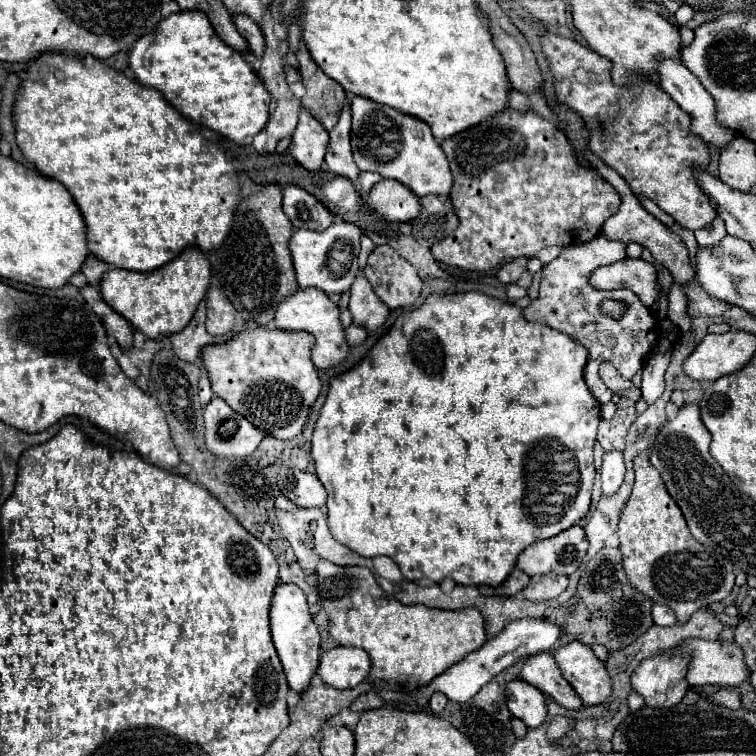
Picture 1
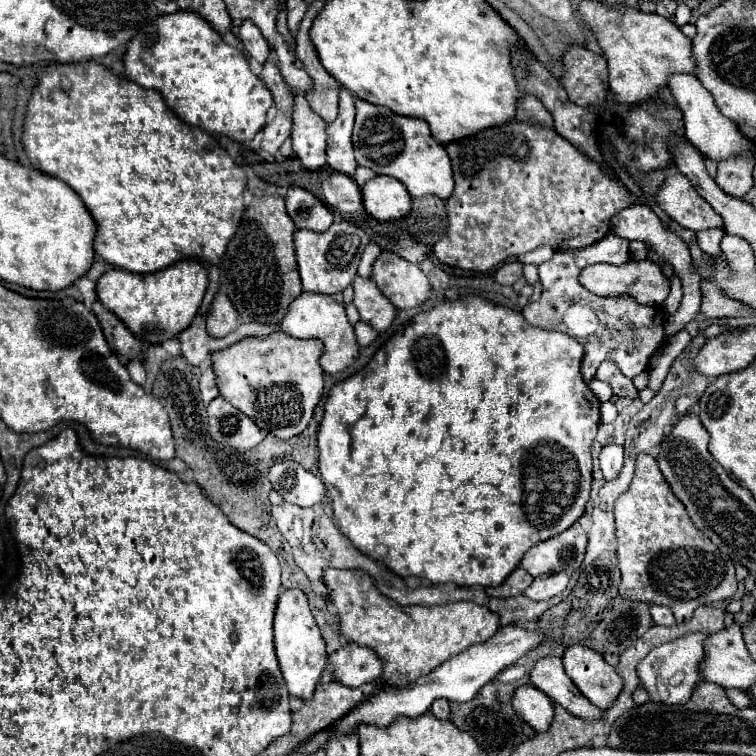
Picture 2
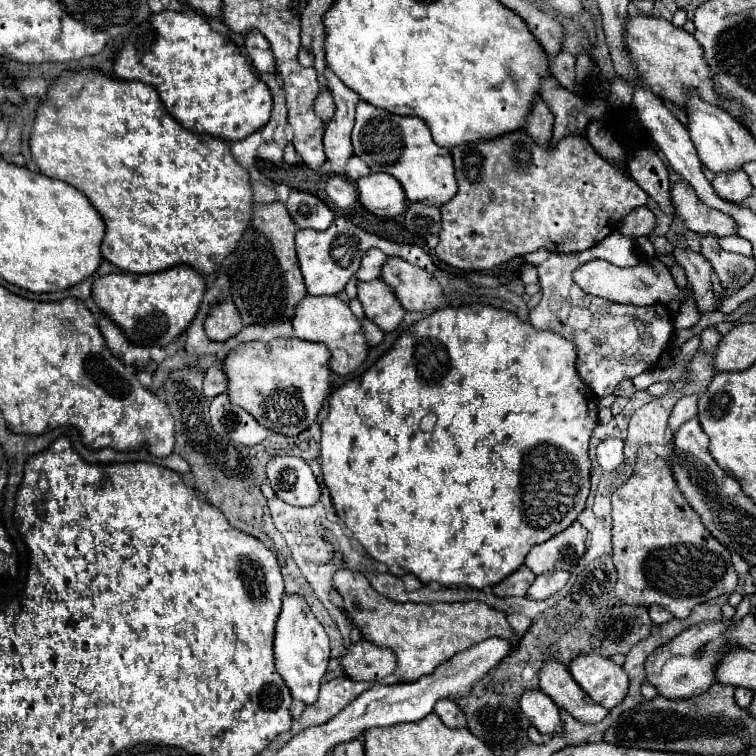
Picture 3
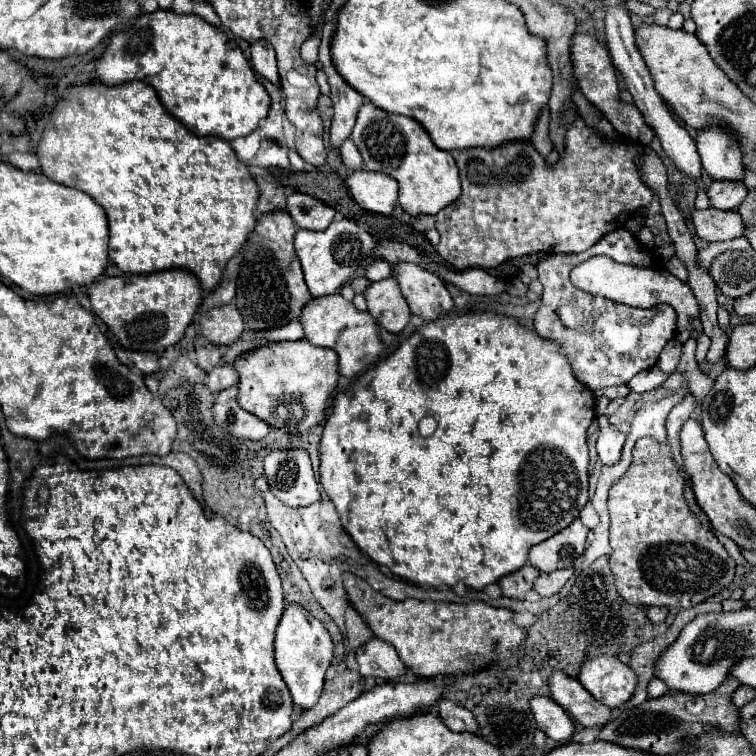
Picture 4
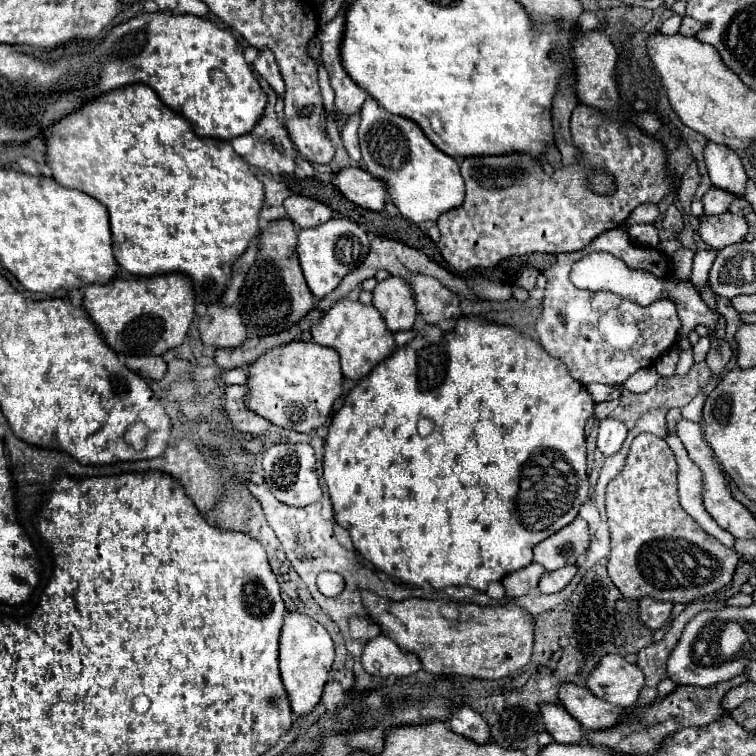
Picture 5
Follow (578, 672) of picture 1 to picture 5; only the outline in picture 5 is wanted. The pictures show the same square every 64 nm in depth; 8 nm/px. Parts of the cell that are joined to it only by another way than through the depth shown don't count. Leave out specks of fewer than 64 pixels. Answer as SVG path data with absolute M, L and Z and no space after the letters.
M608 654L588 676L588 688L594 696L616 704L634 706L644 686L644 674L636 664L626 662L620 654Z

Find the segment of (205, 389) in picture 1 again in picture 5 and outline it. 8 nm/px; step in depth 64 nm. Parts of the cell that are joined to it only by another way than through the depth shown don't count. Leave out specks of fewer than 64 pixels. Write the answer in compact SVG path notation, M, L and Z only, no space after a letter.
M248 368L228 370L228 372L222 376L222 380L224 380L226 384L246 384L246 372L248 372Z

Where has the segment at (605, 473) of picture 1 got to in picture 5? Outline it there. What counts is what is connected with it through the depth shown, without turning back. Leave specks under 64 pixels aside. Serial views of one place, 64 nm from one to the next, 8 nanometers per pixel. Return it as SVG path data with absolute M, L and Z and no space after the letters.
M602 418L600 420L600 430L598 430L598 450L604 456L612 456L620 450L622 442L626 440L628 428L622 420L614 418Z

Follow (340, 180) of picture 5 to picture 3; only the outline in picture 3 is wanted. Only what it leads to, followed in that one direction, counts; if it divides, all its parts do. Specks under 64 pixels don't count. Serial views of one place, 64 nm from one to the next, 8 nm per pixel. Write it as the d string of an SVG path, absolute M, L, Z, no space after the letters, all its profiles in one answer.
M370 174L356 180L354 186L358 190L360 204L380 218L394 218L406 208L404 192L394 176Z

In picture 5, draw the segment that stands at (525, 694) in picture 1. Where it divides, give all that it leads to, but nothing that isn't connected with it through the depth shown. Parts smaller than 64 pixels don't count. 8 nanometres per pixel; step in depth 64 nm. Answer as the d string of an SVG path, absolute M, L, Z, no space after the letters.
M544 704L544 724L552 738L560 744L580 744L584 736L584 728L574 720L562 706Z

